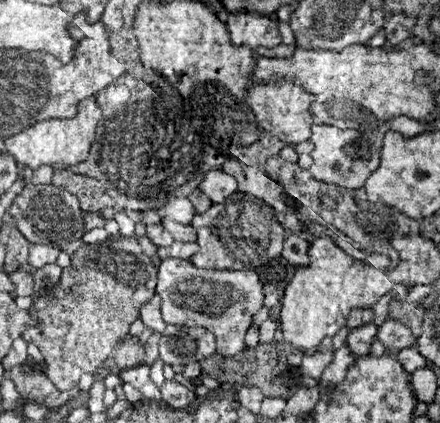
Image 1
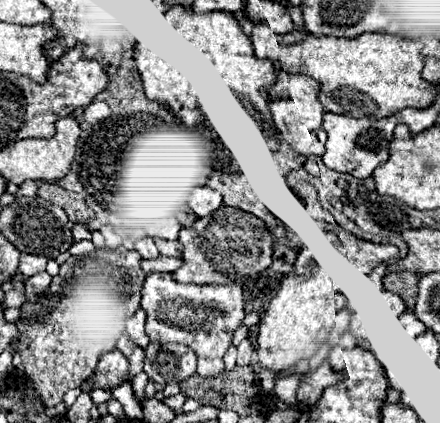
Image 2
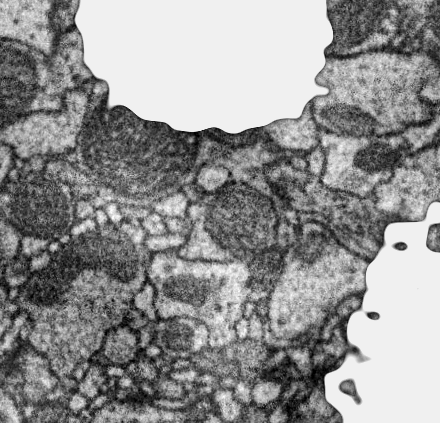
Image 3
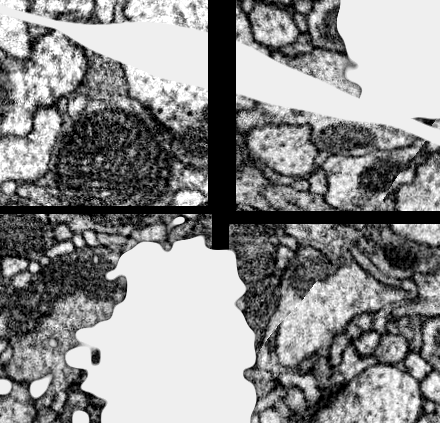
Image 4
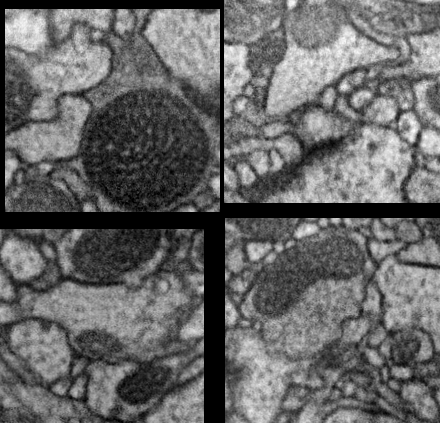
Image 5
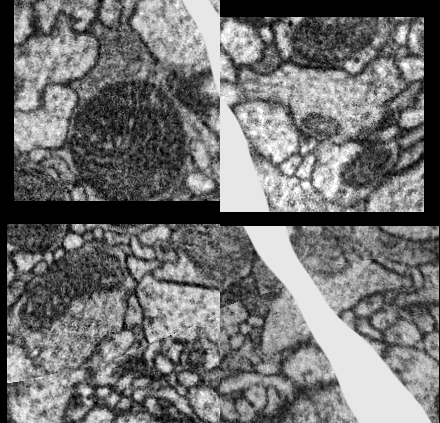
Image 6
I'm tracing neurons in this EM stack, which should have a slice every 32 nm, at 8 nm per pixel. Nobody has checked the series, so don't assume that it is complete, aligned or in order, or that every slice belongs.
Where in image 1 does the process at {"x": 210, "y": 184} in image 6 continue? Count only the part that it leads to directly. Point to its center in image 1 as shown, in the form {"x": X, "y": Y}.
{"x": 218, "y": 185}

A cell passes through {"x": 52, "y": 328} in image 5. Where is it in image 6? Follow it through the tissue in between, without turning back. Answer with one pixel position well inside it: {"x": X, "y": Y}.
{"x": 268, "y": 126}

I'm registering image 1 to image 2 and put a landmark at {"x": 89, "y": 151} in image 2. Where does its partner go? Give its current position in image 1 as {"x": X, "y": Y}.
{"x": 107, "y": 133}

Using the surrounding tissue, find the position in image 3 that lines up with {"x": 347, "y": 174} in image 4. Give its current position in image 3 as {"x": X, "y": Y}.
{"x": 344, "y": 154}

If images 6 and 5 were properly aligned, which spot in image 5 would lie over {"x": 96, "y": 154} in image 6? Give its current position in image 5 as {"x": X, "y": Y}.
{"x": 112, "y": 162}

